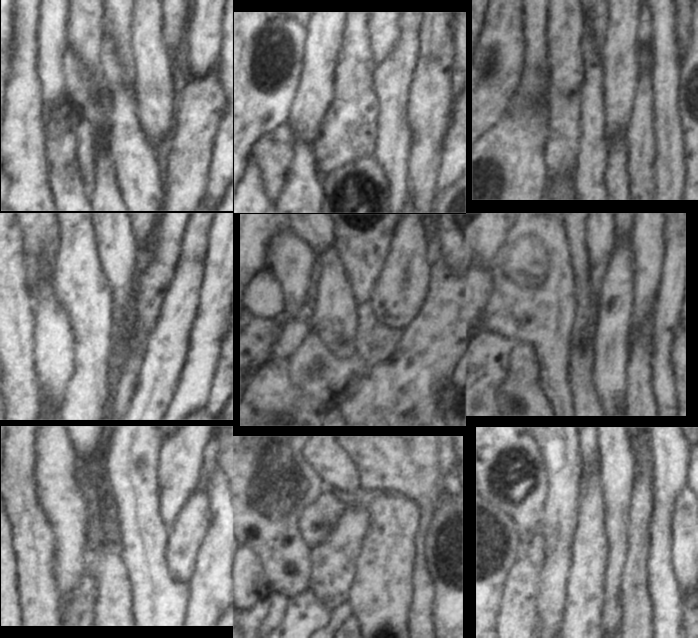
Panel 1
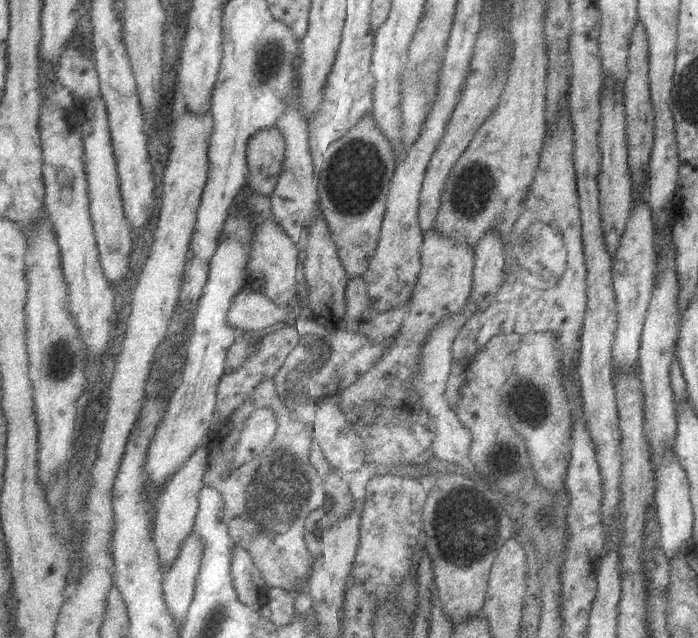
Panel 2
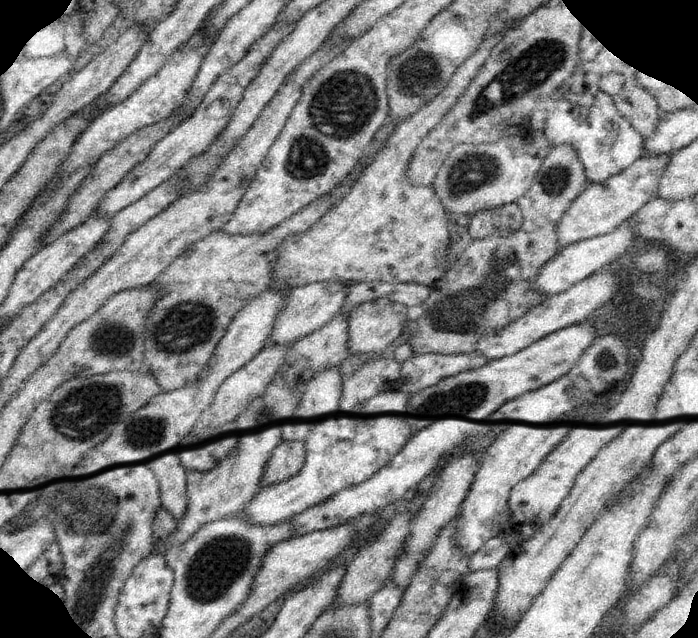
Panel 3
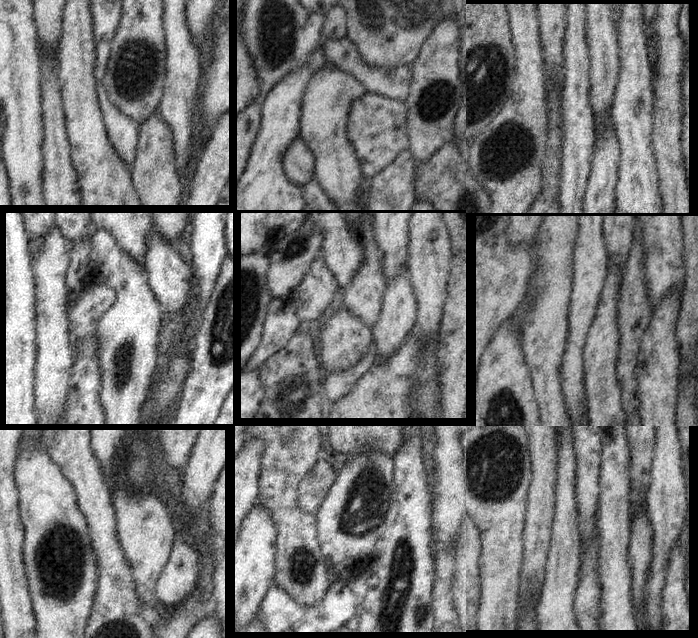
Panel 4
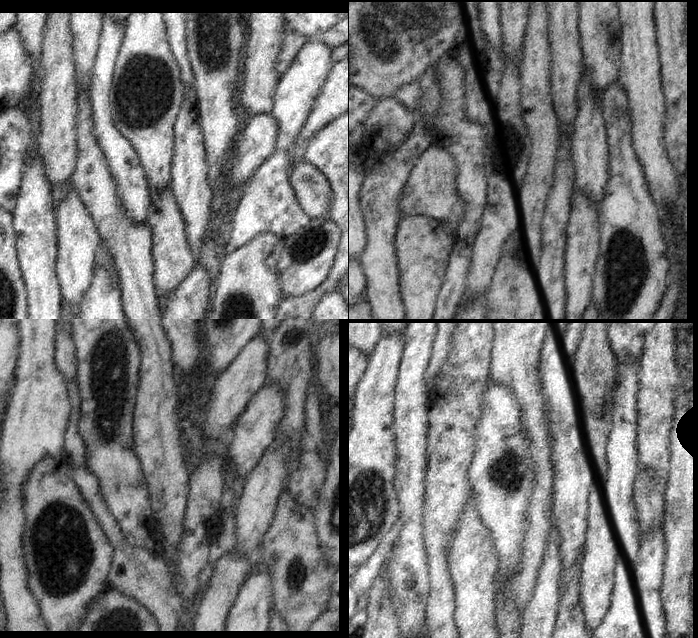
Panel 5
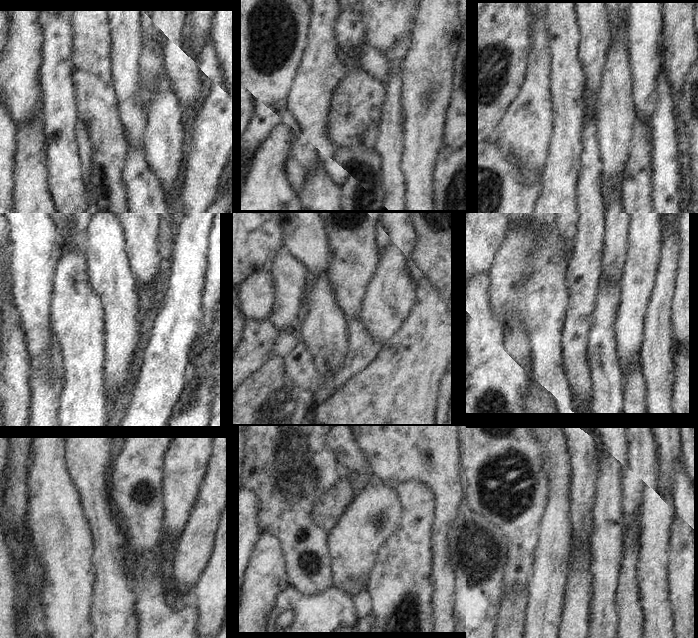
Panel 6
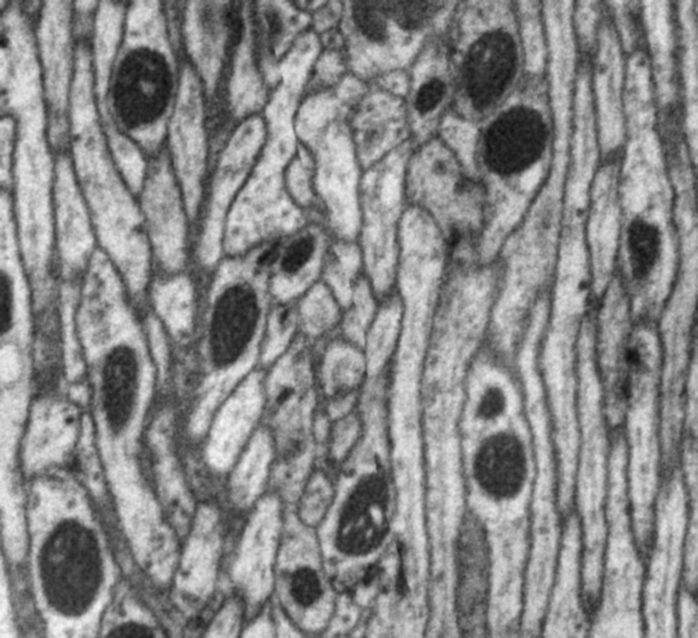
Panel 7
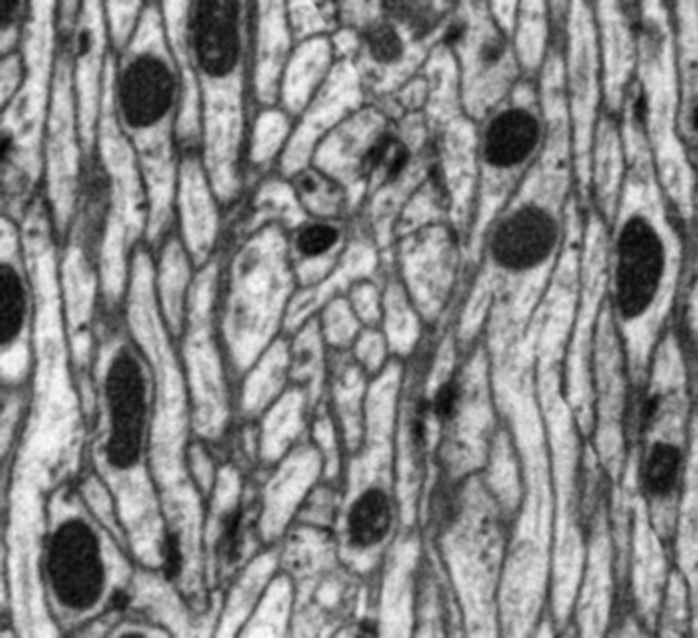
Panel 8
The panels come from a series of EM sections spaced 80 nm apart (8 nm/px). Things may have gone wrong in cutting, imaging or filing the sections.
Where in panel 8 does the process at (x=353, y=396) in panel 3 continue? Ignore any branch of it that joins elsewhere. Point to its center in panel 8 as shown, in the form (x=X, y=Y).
(x=341, y=326)

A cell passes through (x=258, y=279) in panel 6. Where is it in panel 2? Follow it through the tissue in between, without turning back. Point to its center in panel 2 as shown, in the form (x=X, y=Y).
(x=252, y=311)

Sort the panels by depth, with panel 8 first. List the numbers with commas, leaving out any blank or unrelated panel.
8, 5, 7, 4, 3, 6, 1, 2

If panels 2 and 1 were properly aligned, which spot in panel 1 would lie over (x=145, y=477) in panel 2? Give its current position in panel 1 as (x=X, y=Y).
(x=145, y=452)

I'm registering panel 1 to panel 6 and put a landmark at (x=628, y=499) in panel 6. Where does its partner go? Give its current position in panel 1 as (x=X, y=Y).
(x=634, y=490)

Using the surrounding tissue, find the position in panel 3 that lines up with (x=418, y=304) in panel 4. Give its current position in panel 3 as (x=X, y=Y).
(x=299, y=289)

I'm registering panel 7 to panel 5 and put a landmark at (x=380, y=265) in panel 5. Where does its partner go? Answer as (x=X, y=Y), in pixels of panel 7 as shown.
(x=380, y=257)

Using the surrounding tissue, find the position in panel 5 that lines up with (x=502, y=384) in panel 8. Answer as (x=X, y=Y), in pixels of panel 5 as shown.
(x=501, y=373)

